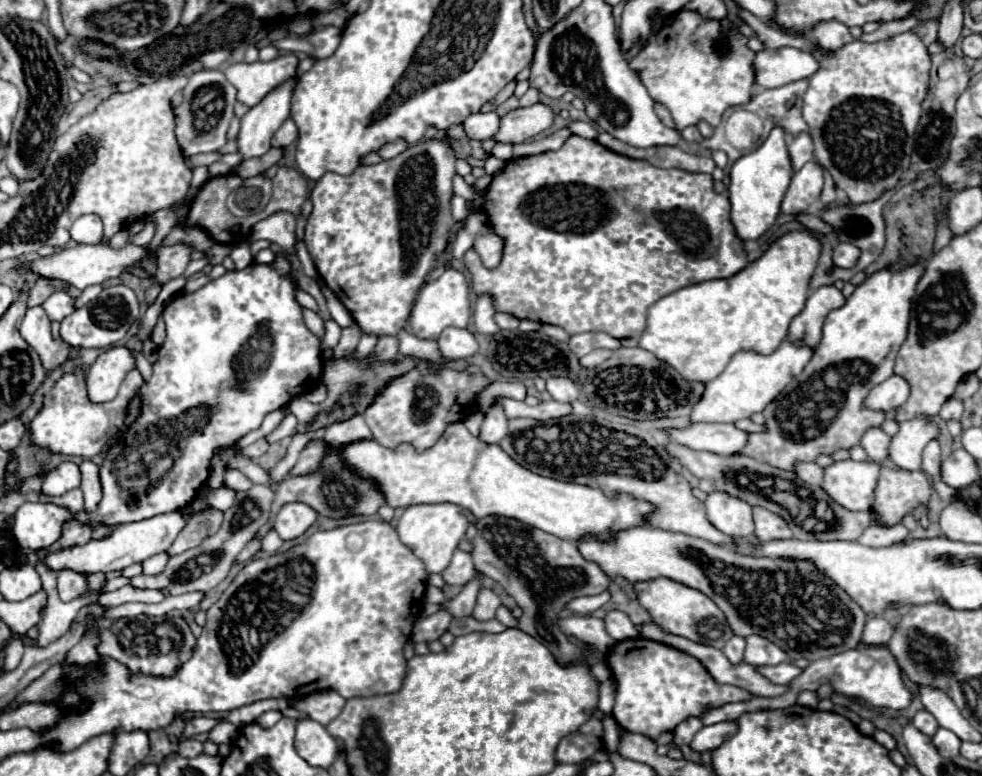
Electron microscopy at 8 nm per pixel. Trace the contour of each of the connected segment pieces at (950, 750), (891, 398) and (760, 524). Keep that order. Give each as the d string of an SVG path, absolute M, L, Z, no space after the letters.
M939 727L937 733L933 735L933 745L937 747L937 751L939 751L943 757L955 757L955 755L959 755L961 739L959 739L955 733Z
M891 375L887 381L875 385L869 395L865 397L863 405L867 409L873 409L873 411L893 411L897 409L899 405L903 405L909 397L909 385L903 377L899 375Z
M753 507L753 519L755 519L755 537L759 541L793 537L793 531L789 529L789 525L779 515L775 515L763 507Z

